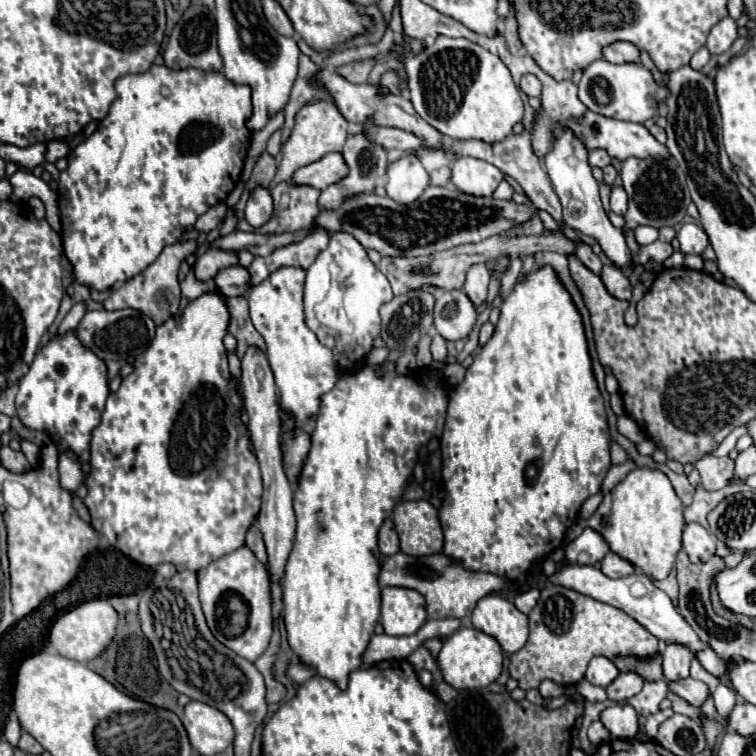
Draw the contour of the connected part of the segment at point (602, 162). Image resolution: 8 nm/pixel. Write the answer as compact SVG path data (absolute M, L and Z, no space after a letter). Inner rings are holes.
M599 148L599 150L595 150L595 152L589 154L589 164L591 164L591 166L605 168L609 162L611 162L611 156L609 156L607 150L603 150L603 148Z

